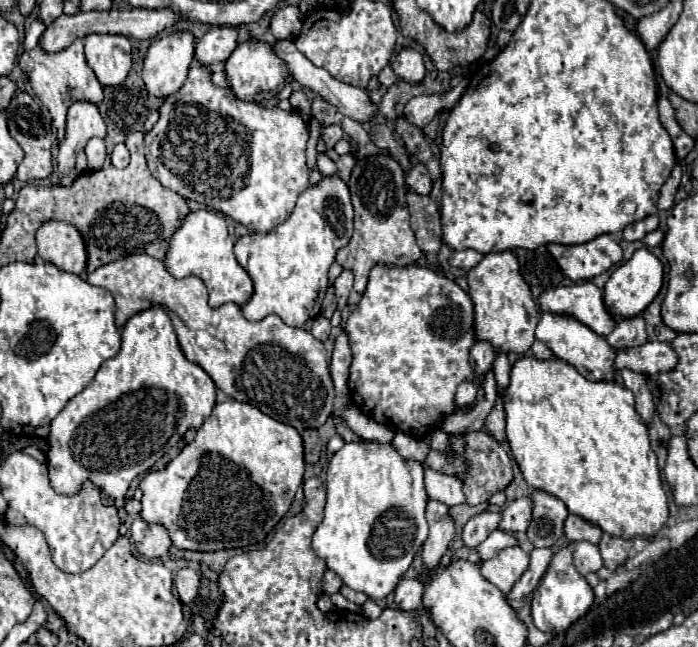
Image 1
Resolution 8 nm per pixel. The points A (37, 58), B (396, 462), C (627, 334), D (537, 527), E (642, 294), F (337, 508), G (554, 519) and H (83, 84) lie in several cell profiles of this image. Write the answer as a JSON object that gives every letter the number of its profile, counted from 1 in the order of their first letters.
{"A":1,"B":2,"C":3,"D":4,"E":5,"F":2,"G":4,"H":1}

